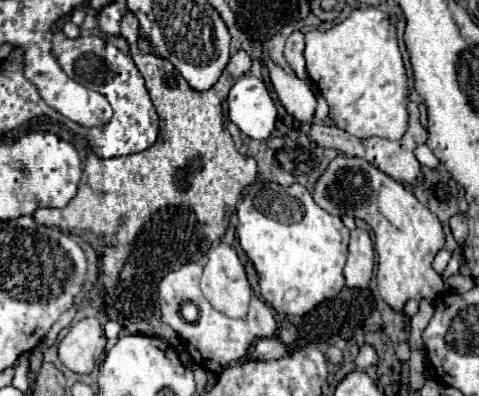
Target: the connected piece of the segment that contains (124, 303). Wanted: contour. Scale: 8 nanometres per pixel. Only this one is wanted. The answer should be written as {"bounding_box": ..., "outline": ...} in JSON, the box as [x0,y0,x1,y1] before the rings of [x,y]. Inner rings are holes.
{"bounding_box":[33,39,257,345],"outline":[[[137,39],[127,41],[135,51],[133,61],[145,79],[145,87],[151,95],[151,101],[153,105],[157,105],[157,113],[161,119],[157,143],[145,153],[115,159],[99,159],[89,153],[85,161],[85,175],[79,183],[77,195],[67,203],[67,207],[37,209],[33,213],[33,219],[39,225],[79,235],[83,241],[91,243],[91,247],[99,255],[99,277],[93,285],[93,293],[111,321],[117,321],[133,335],[159,337],[169,345],[179,345],[177,333],[171,327],[165,329],[165,323],[161,319],[157,289],[167,273],[187,263],[201,261],[201,257],[209,251],[213,239],[221,239],[225,235],[229,227],[229,217],[235,211],[243,189],[257,177],[255,159],[237,153],[233,139],[225,127],[223,113],[223,97],[227,97],[235,79],[239,79],[251,69],[253,61],[243,49],[237,51],[225,67],[217,85],[213,85],[209,91],[199,93],[187,85],[187,81],[173,69],[171,63],[167,63],[167,59],[139,49]]]}

